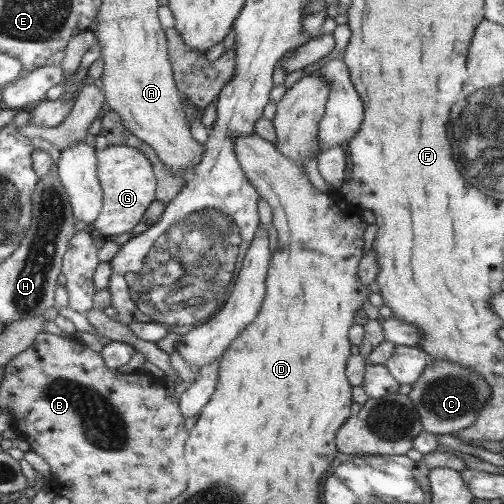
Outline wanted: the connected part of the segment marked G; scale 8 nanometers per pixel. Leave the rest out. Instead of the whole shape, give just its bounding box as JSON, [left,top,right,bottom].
[92,144,156,238]

